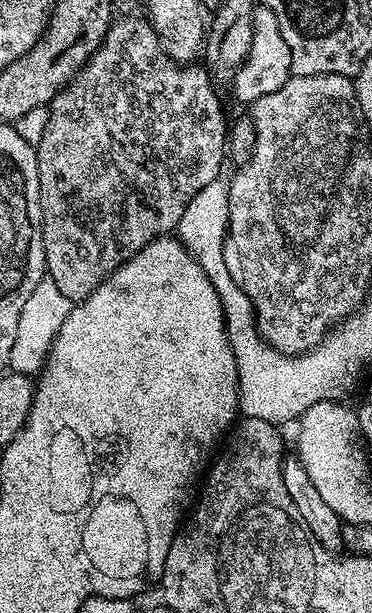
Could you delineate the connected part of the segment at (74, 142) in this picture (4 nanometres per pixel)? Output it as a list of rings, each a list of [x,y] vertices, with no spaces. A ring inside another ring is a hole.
[[[118,17],[111,22],[98,52],[90,58],[82,72],[49,103],[48,125],[36,145],[38,163],[78,163],[78,187],[86,187],[86,191],[82,191],[82,223],[88,223],[88,227],[92,227],[92,223],[94,225],[98,223],[98,213],[116,215],[120,225],[120,235],[132,241],[137,251],[140,250],[140,245],[144,245],[144,241],[151,243],[159,237],[169,236],[175,230],[178,222],[184,217],[184,209],[188,209],[192,197],[196,197],[196,193],[200,193],[204,185],[208,185],[223,174],[222,159],[224,163],[228,155],[226,149],[228,118],[226,119],[225,113],[222,112],[221,101],[214,96],[216,83],[211,78],[210,72],[201,66],[198,68],[198,65],[185,67],[175,63],[162,50],[162,42],[159,41],[151,23],[145,18],[138,18]]]

